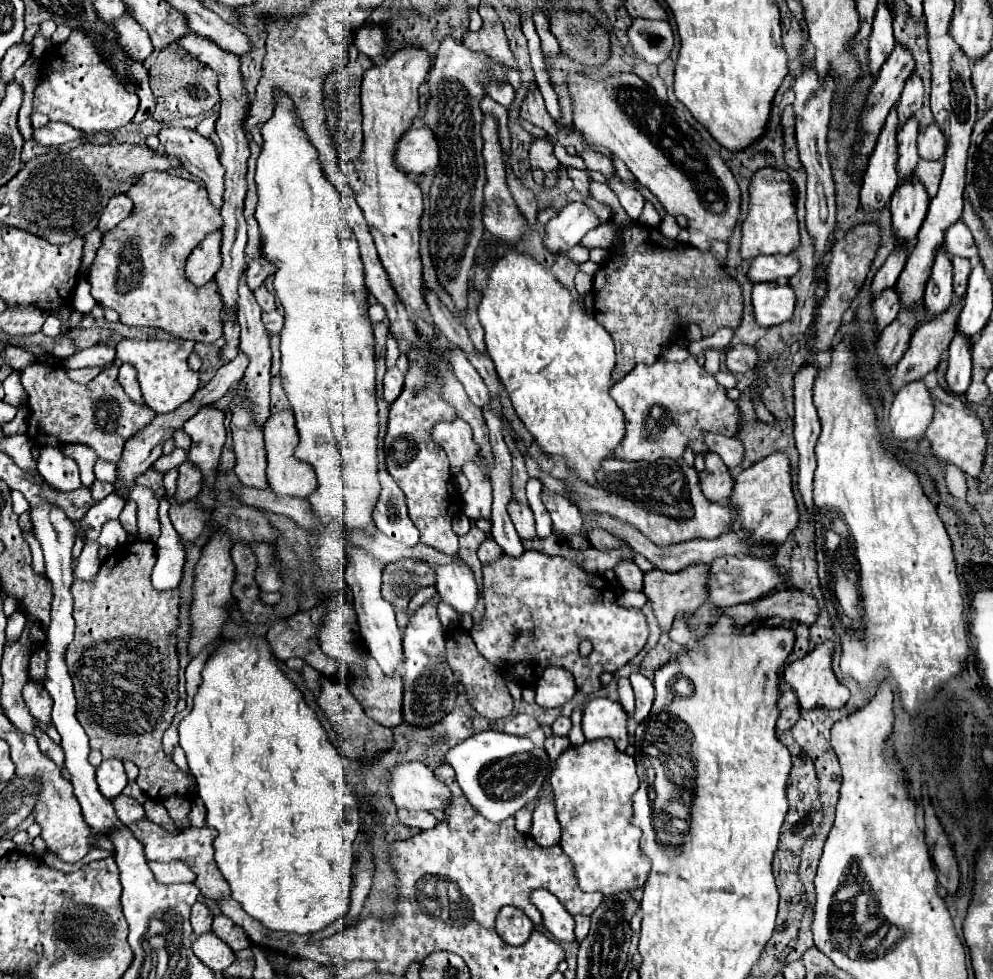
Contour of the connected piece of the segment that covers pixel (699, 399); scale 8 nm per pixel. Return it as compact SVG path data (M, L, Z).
M690 357L684 363L656 361L652 367L636 365L622 381L610 387L610 395L626 417L626 435L620 445L612 451L612 457L622 461L656 461L660 457L678 459L686 445L706 455L708 449L702 441L702 429L722 435L736 435L738 429L738 407L726 397L722 385L716 383L714 375Z

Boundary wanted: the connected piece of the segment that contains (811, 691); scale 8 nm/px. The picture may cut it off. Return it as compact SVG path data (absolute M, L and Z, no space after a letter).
M826 641L818 647L814 647L814 651L808 653L804 659L798 659L798 661L786 665L782 675L784 675L784 681L788 685L792 685L794 693L798 697L798 705L800 705L802 713L810 711L810 709L816 709L816 707L840 709L850 697L848 689L832 673L832 641Z

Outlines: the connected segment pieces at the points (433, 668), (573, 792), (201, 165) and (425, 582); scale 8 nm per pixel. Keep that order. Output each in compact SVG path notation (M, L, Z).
M430 599L422 605L412 617L404 631L404 699L402 699L402 715L404 723L412 727L432 727L432 723L440 723L448 711L456 705L458 699L458 679L454 671L448 667L446 659L446 629L438 621L436 615L438 599Z
M612 739L586 741L558 757L550 779L562 825L560 847L574 863L580 889L614 895L642 887L650 863L640 851L642 831L632 825L632 795L638 789L634 757L618 751Z
M166 127L160 129L158 139L168 157L178 159L186 171L204 179L210 201L220 207L224 193L224 167L218 161L218 151L212 141L206 141L192 129Z
M400 559L388 563L382 577L382 595L390 601L396 613L402 613L402 607L410 597L422 587L436 585L434 569L420 559Z

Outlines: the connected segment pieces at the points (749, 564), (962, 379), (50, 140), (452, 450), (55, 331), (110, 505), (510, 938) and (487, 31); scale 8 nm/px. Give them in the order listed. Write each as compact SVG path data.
M720 557L710 565L708 573L708 599L716 607L730 607L736 603L750 603L760 599L762 595L768 595L780 585L782 577L778 573L778 567L770 565L768 561L754 559L754 557Z
M954 335L950 347L948 347L948 371L946 371L946 383L948 389L954 395L962 395L970 385L970 371L972 371L972 359L970 359L970 345L962 335Z
M52 121L46 127L40 127L34 131L34 141L44 147L56 147L56 145L68 143L78 137L84 137L84 133L68 127L66 123L58 123L58 121Z
M460 417L436 423L436 427L432 429L432 439L446 451L452 467L462 467L466 461L480 465L478 447L472 441L472 431Z
M48 317L46 319L46 323L42 325L42 333L46 335L46 337L52 337L52 339L56 339L58 335L60 335L60 319L56 319L56 317Z
M110 493L110 495L104 497L102 501L98 501L98 503L84 515L84 519L80 521L80 529L84 529L86 539L98 543L98 535L100 535L100 531L102 531L102 525L104 525L108 519L118 519L118 515L122 513L124 505L126 505L126 499L120 497L118 493Z
M502 907L496 917L496 933L508 945L522 945L534 931L532 921L516 907Z
M480 7L480 15L484 19L484 25L480 31L470 31L466 29L464 33L464 39L462 43L472 49L472 51L480 51L480 53L486 53L488 57L504 63L504 65L510 65L512 69L520 71L518 69L518 63L508 47L508 39L504 35L504 27L496 15L496 11L492 7Z

